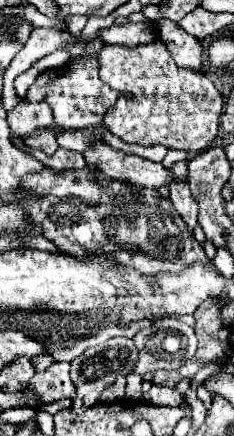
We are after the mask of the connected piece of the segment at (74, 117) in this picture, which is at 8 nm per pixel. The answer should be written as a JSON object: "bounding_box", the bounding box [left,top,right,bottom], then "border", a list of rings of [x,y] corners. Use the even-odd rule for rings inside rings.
{"bounding_box":[27,54,121,130],"border":[[[85,54],[83,58],[79,58],[77,62],[69,60],[67,64],[47,70],[43,72],[27,90],[27,100],[29,102],[47,102],[53,110],[55,116],[55,126],[65,128],[65,130],[81,130],[93,124],[99,124],[103,120],[103,116],[113,108],[113,104],[117,102],[121,94],[117,94],[117,90],[109,88],[109,84],[105,84],[99,78],[99,62],[97,62],[97,54],[89,56]]]}

